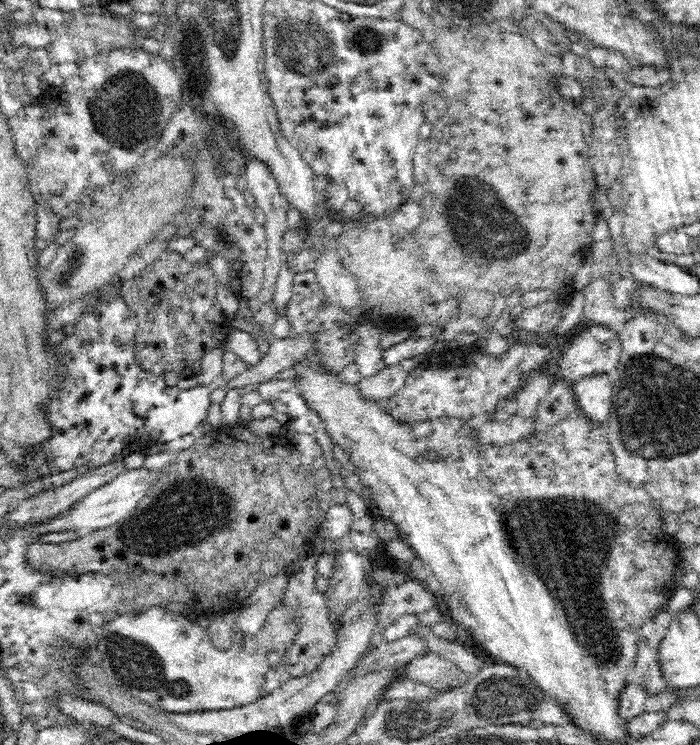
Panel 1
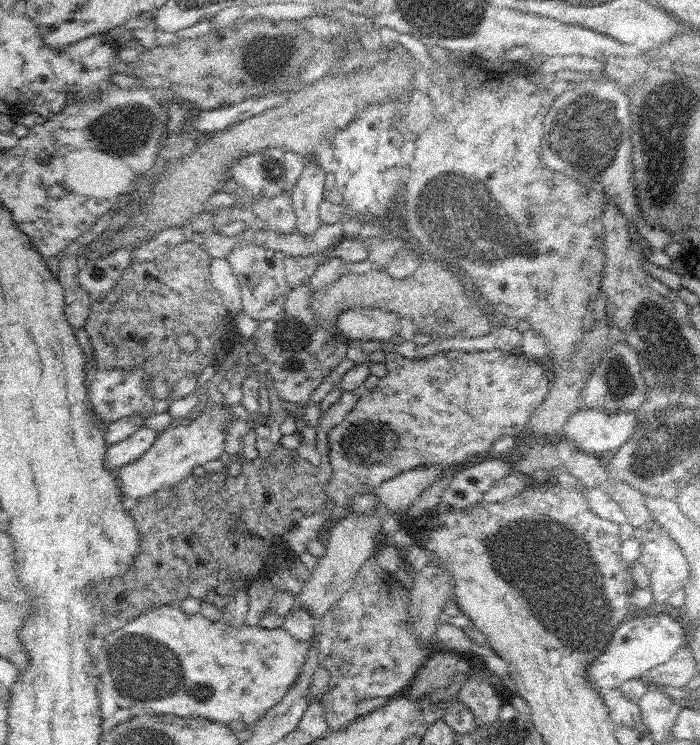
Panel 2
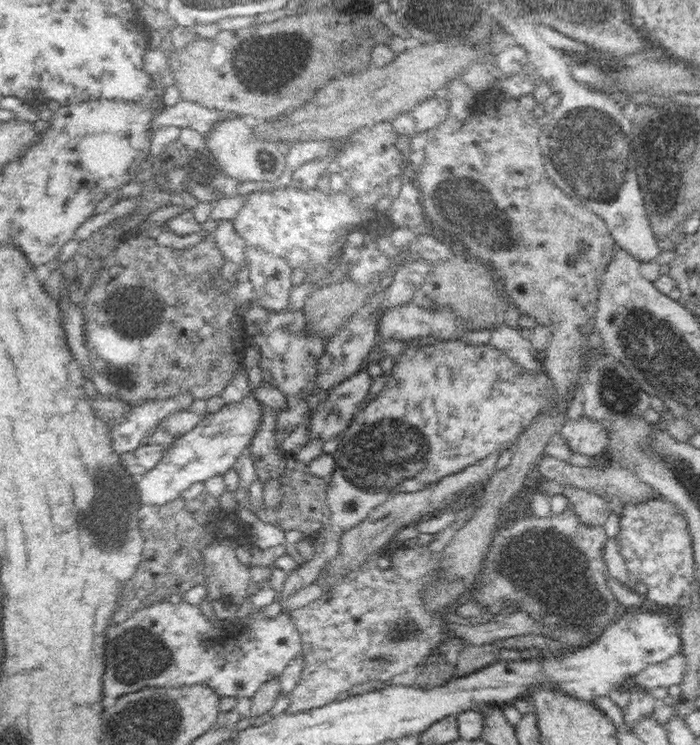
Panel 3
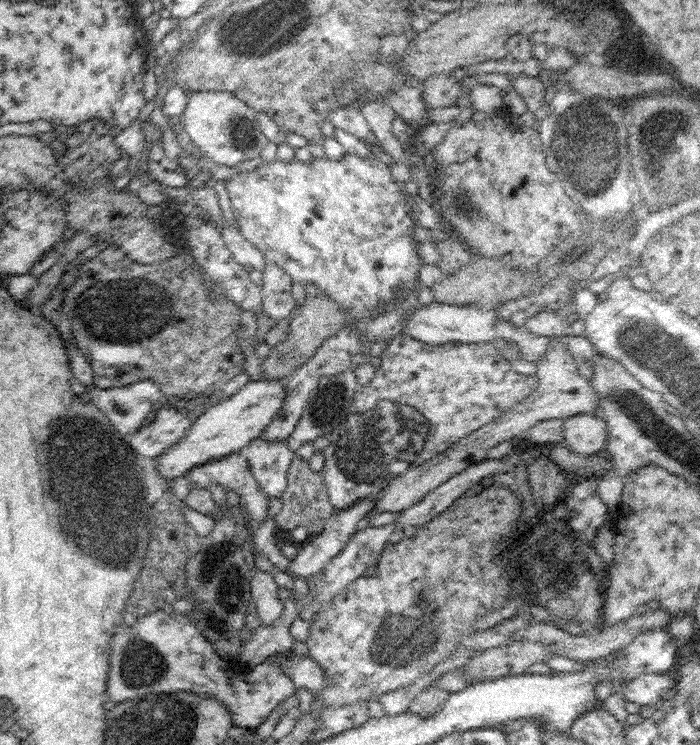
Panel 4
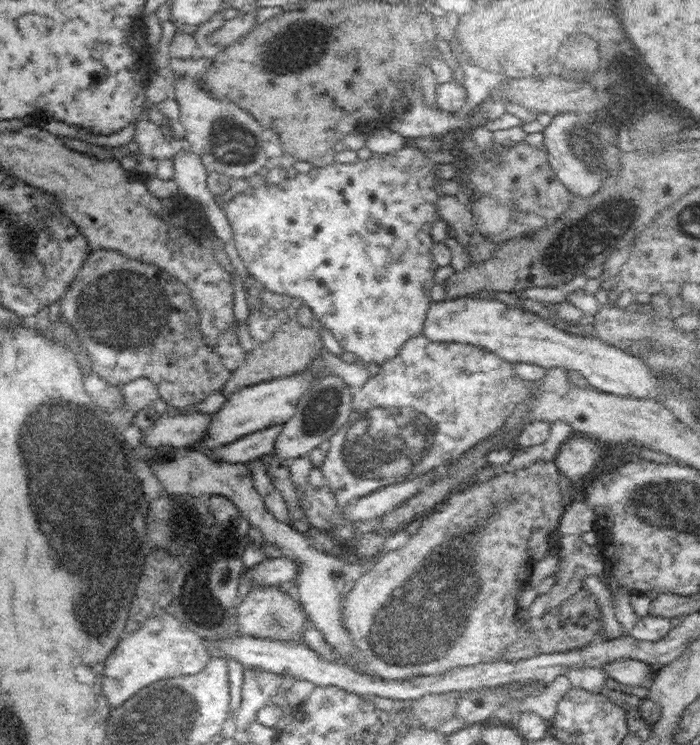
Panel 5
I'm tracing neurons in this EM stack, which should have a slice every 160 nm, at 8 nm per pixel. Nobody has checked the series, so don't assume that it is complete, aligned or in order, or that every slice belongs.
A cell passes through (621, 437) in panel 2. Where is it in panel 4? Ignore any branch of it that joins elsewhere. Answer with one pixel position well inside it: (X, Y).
(586, 431)

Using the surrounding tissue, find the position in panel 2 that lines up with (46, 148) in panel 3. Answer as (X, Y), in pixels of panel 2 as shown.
(36, 164)

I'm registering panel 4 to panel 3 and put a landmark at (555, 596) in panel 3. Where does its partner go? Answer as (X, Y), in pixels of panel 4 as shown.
(556, 604)

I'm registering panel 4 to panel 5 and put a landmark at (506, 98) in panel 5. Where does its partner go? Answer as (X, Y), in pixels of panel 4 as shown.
(506, 91)

